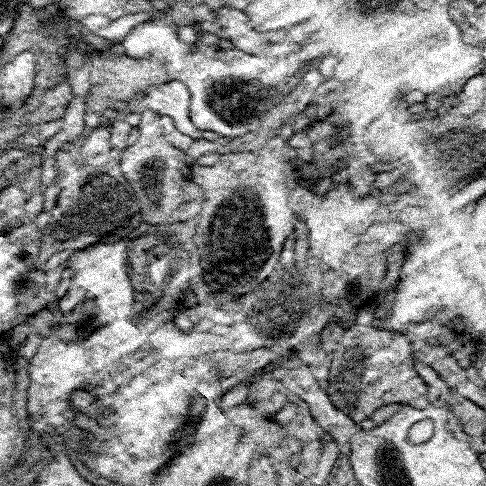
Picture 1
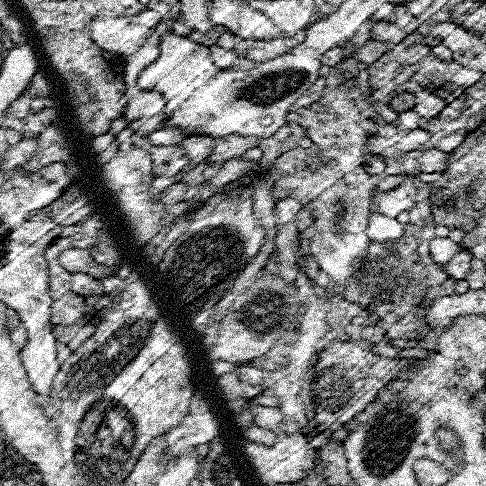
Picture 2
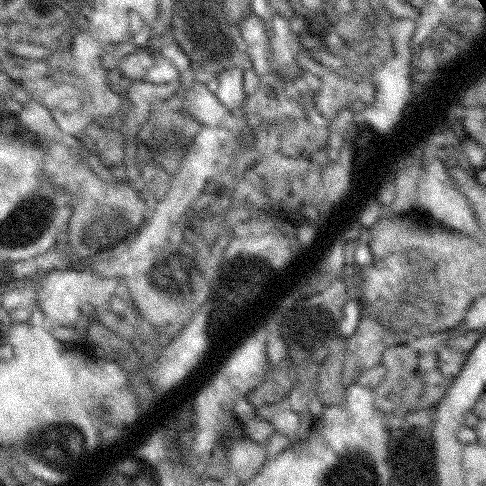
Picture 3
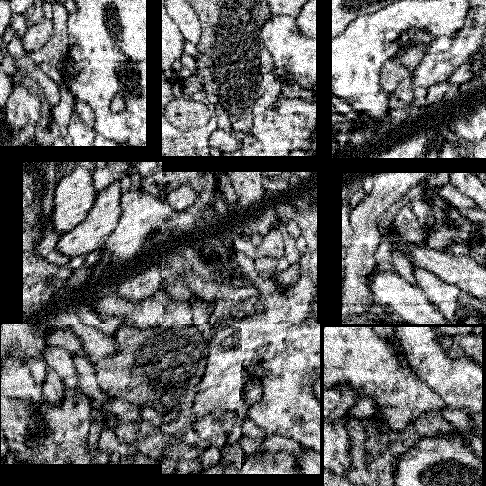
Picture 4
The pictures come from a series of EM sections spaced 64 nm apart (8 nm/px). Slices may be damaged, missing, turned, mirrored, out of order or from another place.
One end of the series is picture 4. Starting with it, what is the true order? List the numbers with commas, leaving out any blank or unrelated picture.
4, 1, 3, 2

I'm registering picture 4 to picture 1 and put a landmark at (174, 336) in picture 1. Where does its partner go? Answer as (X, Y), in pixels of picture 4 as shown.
(298, 288)

